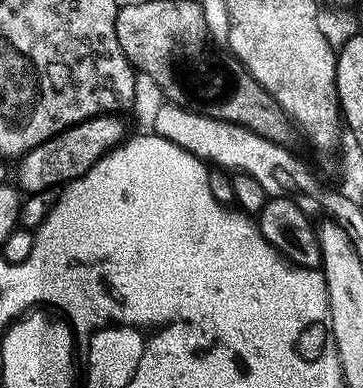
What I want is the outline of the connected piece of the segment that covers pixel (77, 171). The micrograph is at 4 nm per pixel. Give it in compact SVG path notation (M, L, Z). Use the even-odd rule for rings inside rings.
M101 113L98 117L88 117L77 125L57 133L51 139L39 143L36 147L25 154L16 162L17 178L16 184L26 194L42 193L44 189L57 189L69 184L70 181L79 179L99 159L103 159L112 149L126 140L125 125L120 121L120 116L112 113Z

